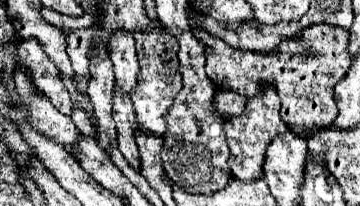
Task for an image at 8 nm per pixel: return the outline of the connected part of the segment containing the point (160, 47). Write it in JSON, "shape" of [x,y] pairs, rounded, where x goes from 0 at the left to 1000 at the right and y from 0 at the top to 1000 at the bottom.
{"shape":[[[425,150],[425,160],[375,160],[375,228],[381,228],[381,286],[392,316],[386,413],[364,451],[364,490],[369,490],[375,549],[381,549],[381,597],[397,646],[447,665],[464,636],[458,549],[469,539],[486,461],[503,432],[503,374],[492,345],[497,218],[469,160]]]}

